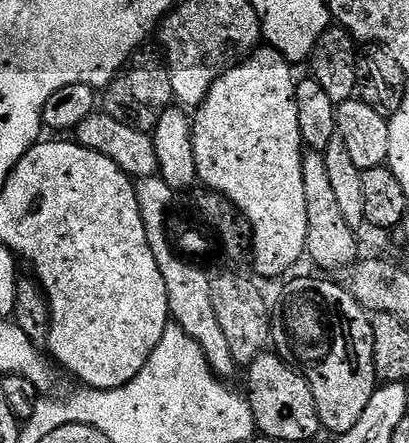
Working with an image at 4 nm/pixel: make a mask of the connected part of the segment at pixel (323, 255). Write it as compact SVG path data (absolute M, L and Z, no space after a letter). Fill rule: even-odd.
M301 79L296 87L296 103L298 104L299 130L302 132L305 145L317 150L317 154L305 153L302 160L302 174L306 184L306 214L308 216L308 249L307 257L313 258L324 270L344 270L355 267L361 257L360 246L356 243L357 231L346 224L346 216L342 216L342 208L338 205L330 171L326 168L323 153L335 141L336 103L322 91L316 79Z

